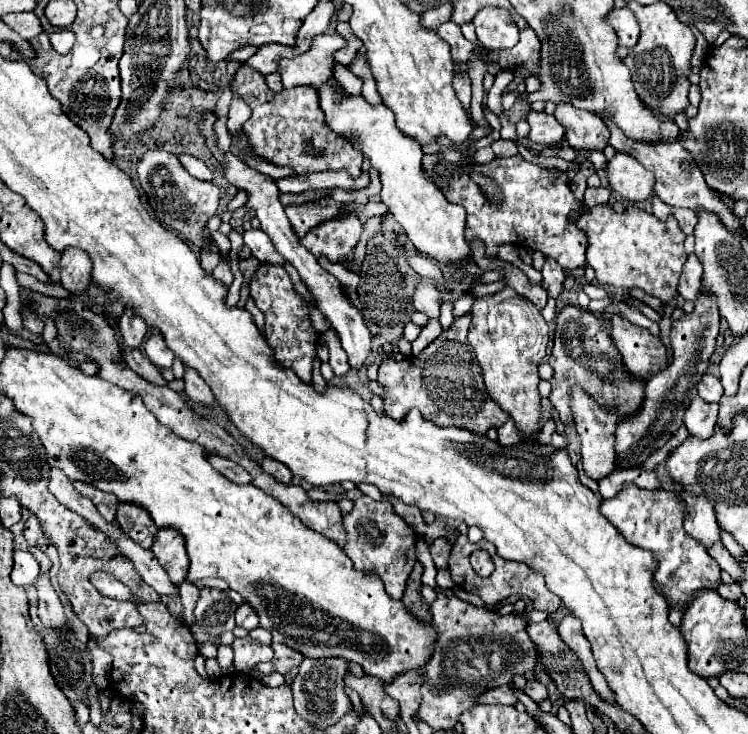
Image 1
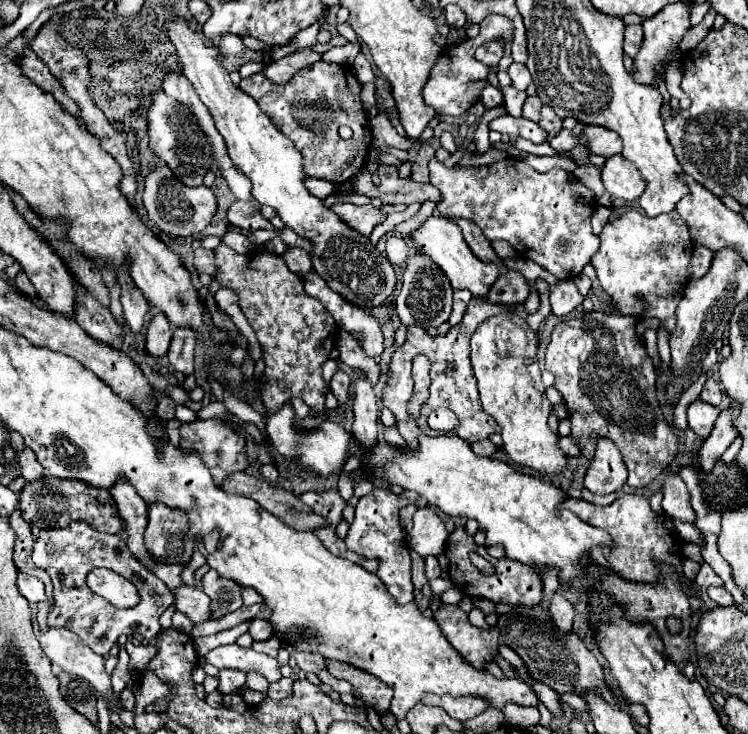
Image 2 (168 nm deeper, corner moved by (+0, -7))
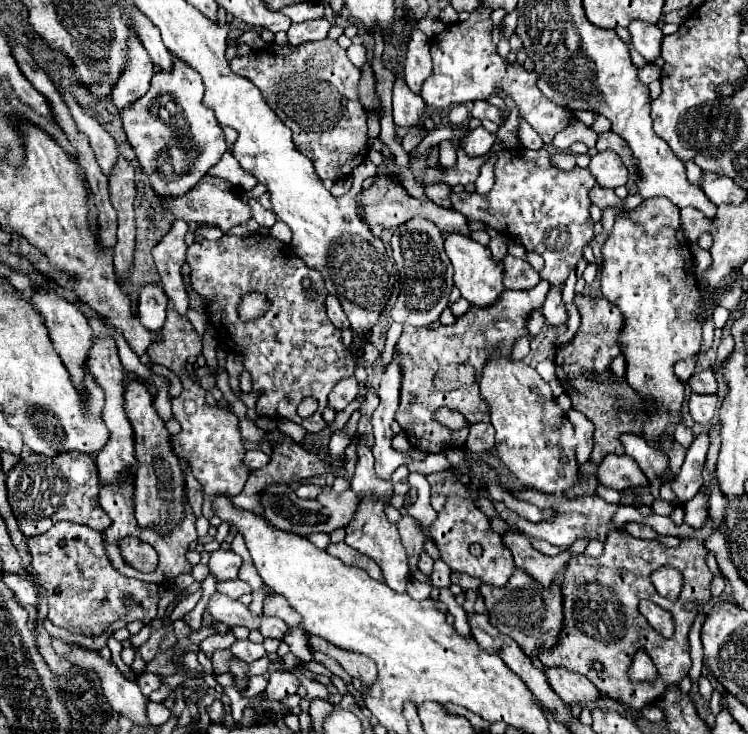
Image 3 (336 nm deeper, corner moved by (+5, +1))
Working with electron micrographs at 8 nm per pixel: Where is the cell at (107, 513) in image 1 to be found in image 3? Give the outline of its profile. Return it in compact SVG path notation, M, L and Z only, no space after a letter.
M66 452L56 458L30 454L24 456L10 472L8 472L8 502L18 520L20 530L26 536L44 534L60 520L70 520L76 524L90 526L98 532L104 532L110 526L110 518L102 512L98 504L100 480L96 472L96 464L92 456L80 452Z

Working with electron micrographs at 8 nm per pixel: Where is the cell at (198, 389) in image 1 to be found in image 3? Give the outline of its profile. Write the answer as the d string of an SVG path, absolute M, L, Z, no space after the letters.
M176 220L172 224L172 230L152 250L158 274L162 278L162 288L170 300L170 306L180 316L188 314L188 296L182 282L182 274L180 274L180 268L186 260L186 244L184 244L186 232L188 232L188 224L182 220Z

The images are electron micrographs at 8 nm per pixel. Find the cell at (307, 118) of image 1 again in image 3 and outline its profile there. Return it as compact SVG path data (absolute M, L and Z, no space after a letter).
M324 38L318 42L306 42L300 44L298 50L292 56L276 56L268 50L252 50L248 56L240 56L230 60L230 68L252 80L258 90L262 92L268 106L278 114L278 118L294 132L294 144L296 148L306 154L316 174L326 180L338 180L342 176L348 176L358 164L366 160L368 154L368 136L366 136L366 110L362 104L358 104L358 80L360 70L348 60L346 50L338 46L336 40Z

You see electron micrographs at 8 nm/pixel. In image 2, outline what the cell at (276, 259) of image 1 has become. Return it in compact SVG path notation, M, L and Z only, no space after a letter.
M291 248L289 252L283 254L283 258L285 258L287 266L289 266L295 274L299 274L299 276L305 276L307 272L313 270L313 268L311 268L311 256L309 256L303 248Z

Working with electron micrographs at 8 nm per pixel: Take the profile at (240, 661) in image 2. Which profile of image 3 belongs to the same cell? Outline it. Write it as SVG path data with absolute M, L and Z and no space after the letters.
M276 670L272 672L270 680L268 680L268 686L266 686L266 694L264 698L268 700L280 700L284 696L290 696L298 690L300 682L286 670Z

